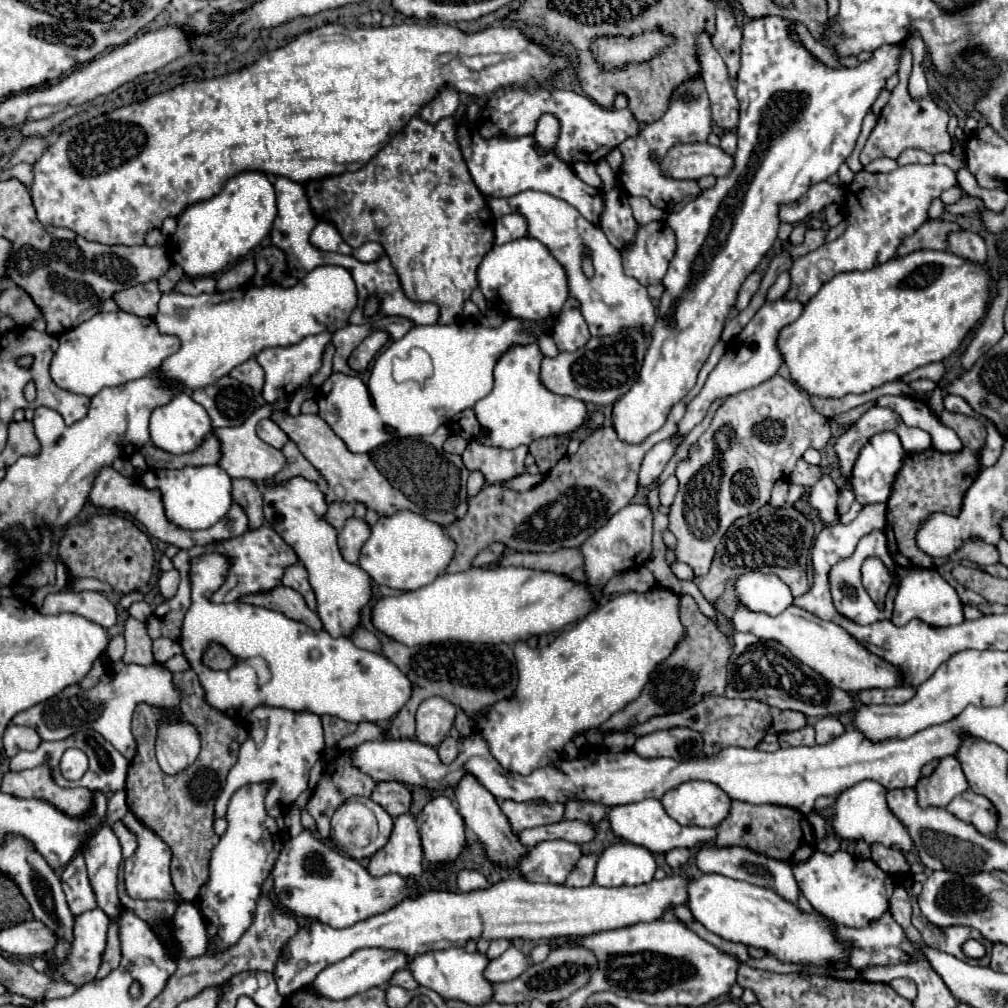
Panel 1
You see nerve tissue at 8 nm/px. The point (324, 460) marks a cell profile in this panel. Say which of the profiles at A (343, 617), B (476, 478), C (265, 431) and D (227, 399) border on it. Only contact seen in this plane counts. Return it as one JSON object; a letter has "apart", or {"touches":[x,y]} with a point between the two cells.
{"A":{"touches":[325,494]},"B":{"touches":[466,484]},"C":{"touches":[280,427]},"D":"apart"}

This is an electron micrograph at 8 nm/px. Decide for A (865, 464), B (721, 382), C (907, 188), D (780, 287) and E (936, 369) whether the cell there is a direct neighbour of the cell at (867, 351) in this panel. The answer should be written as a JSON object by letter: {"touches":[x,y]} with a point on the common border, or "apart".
{"A":"apart","B":{"touches":[779,332]},"C":{"touches":[850,271]},"D":"apart","E":{"touches":[921,366]}}

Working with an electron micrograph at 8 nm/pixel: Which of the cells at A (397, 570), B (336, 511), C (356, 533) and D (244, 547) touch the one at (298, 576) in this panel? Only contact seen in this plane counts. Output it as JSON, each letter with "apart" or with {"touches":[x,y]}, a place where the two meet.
{"A":"apart","B":"apart","C":"apart","D":{"touches":[284,569]}}

